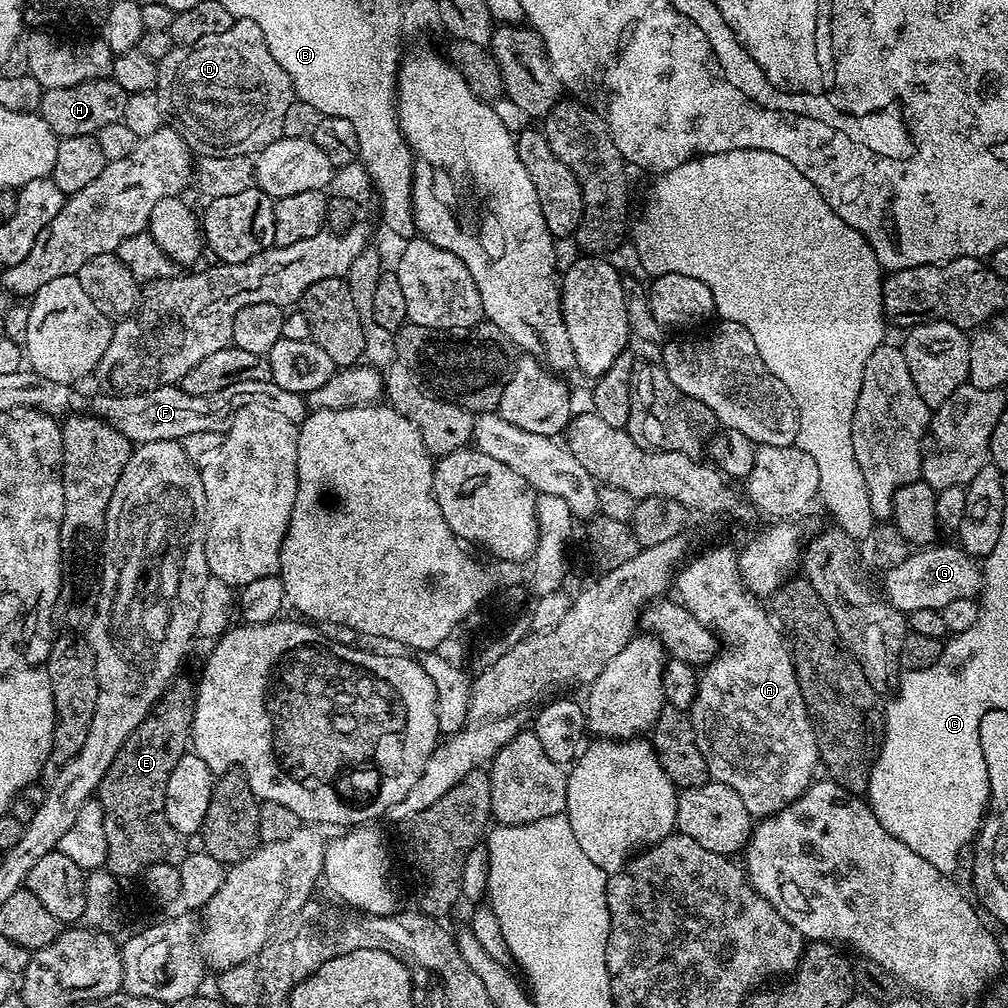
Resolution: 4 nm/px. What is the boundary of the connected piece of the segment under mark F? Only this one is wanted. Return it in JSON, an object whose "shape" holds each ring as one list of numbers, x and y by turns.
{"shape":[[266,380,234,382,234,386,226,386,226,390,218,390,218,394,209,396,186,394,179,386,161,386,133,396,103,395,93,402,91,411,100,419,107,420,136,446,163,440,183,441,184,436,196,436,199,432,223,433,242,409,253,406,267,408,269,412,293,422,303,421,310,412,308,401,301,393,282,390,275,382]]}

